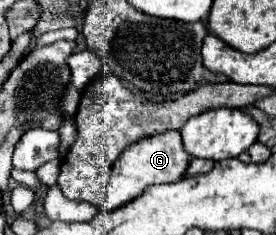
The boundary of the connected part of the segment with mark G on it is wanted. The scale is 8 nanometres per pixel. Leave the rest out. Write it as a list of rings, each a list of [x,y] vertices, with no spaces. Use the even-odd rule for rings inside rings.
[[[176,130],[160,132],[156,136],[148,136],[144,140],[138,140],[136,144],[130,144],[114,164],[102,210],[120,208],[122,204],[126,204],[132,198],[136,198],[138,194],[142,194],[142,190],[150,184],[180,180],[188,168],[188,162],[190,162],[190,156],[186,154],[182,140],[180,140],[180,132],[176,132]]]

